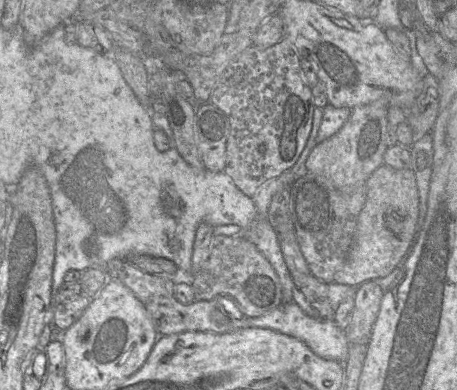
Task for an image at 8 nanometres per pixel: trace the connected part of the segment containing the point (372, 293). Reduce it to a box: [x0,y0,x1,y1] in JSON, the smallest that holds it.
[345,280,383,345]

